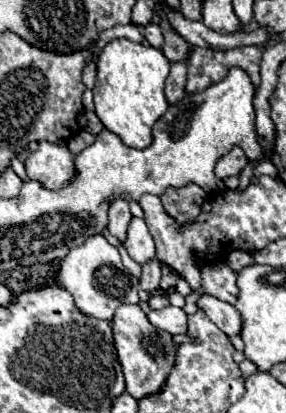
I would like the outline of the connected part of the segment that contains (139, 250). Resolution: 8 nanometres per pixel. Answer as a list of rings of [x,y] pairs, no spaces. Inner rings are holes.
[[[133,218],[129,224],[129,234],[127,240],[123,242],[123,246],[127,248],[129,256],[137,262],[137,264],[145,264],[149,260],[155,258],[155,244],[153,238],[147,230],[147,224],[141,218]]]

